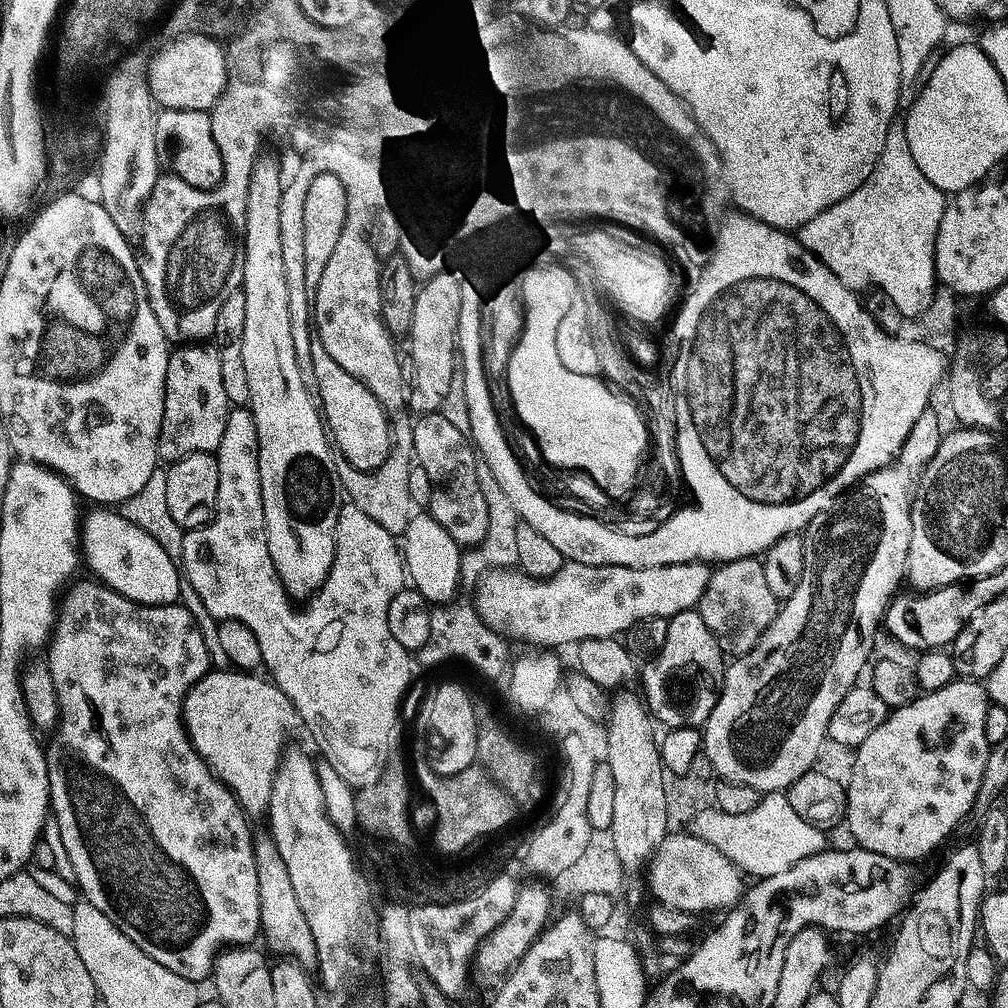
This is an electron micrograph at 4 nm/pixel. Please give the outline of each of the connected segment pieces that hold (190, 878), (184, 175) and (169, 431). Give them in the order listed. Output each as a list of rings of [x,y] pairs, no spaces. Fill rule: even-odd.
[[[95,582],[96,584],[80,584],[75,583],[72,587],[67,589],[66,595],[63,597],[62,603],[58,608],[58,619],[54,629],[54,635],[50,641],[50,647],[47,649],[46,663],[50,674],[54,678],[54,686],[58,692],[60,699],[60,710],[62,713],[63,728],[62,736],[57,735],[51,745],[47,745],[46,751],[48,753],[48,777],[52,783],[52,812],[54,819],[61,826],[62,841],[65,843],[65,857],[67,862],[72,863],[72,872],[76,875],[74,877],[75,883],[78,885],[79,891],[82,893],[83,899],[92,903],[103,914],[110,918],[117,927],[129,936],[138,947],[140,947],[150,958],[155,962],[161,963],[166,970],[172,971],[174,974],[181,975],[186,980],[193,980],[201,982],[213,975],[218,957],[225,950],[235,949],[237,946],[248,946],[253,943],[252,939],[257,935],[261,935],[262,929],[260,926],[260,919],[262,918],[262,894],[260,893],[260,871],[258,870],[258,862],[256,861],[256,846],[257,841],[252,840],[252,828],[248,825],[248,816],[240,809],[240,804],[235,800],[233,789],[229,788],[224,781],[219,780],[215,772],[208,767],[208,763],[201,758],[196,752],[196,748],[192,745],[192,740],[188,736],[188,730],[184,726],[184,700],[188,697],[188,692],[198,683],[200,679],[207,676],[209,672],[213,671],[211,664],[210,653],[206,650],[205,639],[199,632],[198,622],[191,616],[190,610],[184,608],[179,603],[175,604],[159,604],[157,608],[149,604],[139,604],[130,598],[126,598],[122,594],[118,594],[113,588],[108,587],[103,582]]]
[[[164,110],[156,118],[156,149],[161,165],[172,163],[171,171],[182,182],[207,192],[221,187],[226,180],[226,156],[220,153],[212,118],[207,112],[194,110]]]
[[[192,344],[177,352],[175,349],[168,357],[166,410],[160,431],[161,461],[175,462],[190,458],[190,454],[219,453],[222,438],[226,438],[228,415],[233,411],[234,405],[228,401],[222,378],[219,347],[207,348],[204,344]]]

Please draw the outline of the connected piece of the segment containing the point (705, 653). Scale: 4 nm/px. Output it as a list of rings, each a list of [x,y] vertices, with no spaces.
[[[699,611],[683,612],[672,617],[668,621],[668,633],[666,634],[666,646],[651,661],[648,669],[642,672],[644,680],[643,699],[646,701],[648,711],[657,721],[665,725],[665,729],[674,728],[699,728],[703,729],[707,724],[710,714],[714,714],[714,706],[720,700],[720,689],[726,675],[726,656],[720,650],[719,643],[706,622],[700,617]]]

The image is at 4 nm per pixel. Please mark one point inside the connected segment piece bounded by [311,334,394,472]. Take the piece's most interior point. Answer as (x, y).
(357, 421)

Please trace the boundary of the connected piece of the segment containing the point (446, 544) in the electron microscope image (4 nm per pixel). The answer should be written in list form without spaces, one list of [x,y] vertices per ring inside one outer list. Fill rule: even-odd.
[[[431,514],[413,515],[410,526],[402,537],[402,555],[407,579],[432,606],[451,605],[457,599],[456,591],[462,588],[460,575],[462,549]]]

